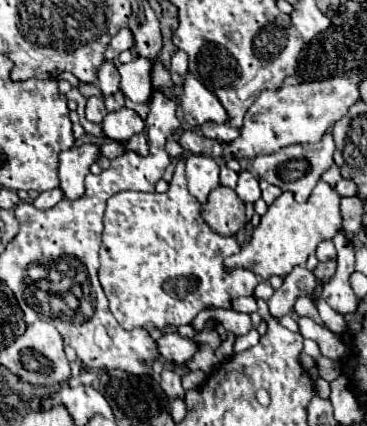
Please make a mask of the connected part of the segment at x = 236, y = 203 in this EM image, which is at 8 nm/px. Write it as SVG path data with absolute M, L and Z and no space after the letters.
M219 185L201 205L201 217L219 235L235 235L245 225L245 203L233 189Z

